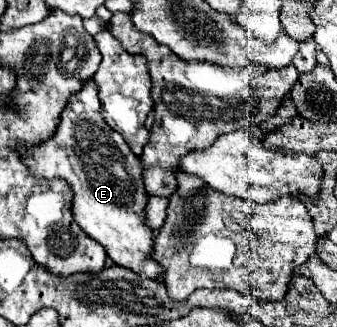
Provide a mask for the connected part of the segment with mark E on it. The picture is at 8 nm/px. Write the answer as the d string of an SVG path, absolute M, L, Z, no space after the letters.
M92 78L70 96L70 102L60 114L60 124L54 136L32 148L20 146L18 152L34 178L62 178L72 188L74 222L100 242L118 266L144 274L144 278L160 278L162 268L148 260L154 236L144 226L144 206L148 196L142 182L140 160L128 150L124 138L110 130L102 118L98 86Z

